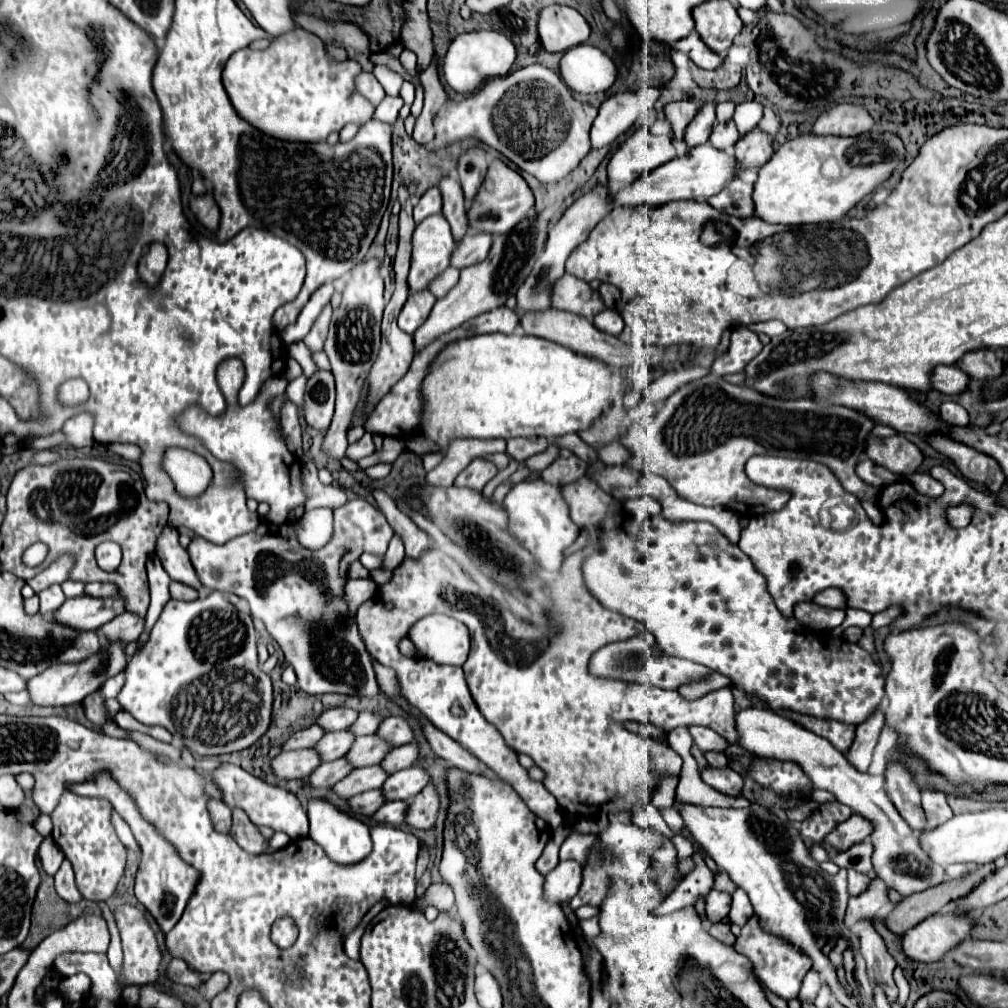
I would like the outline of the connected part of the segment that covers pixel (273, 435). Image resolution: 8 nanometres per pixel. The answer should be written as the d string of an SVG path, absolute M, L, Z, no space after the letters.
M273 377L265 383L263 393L257 397L255 403L247 407L237 407L223 417L207 417L201 409L191 407L181 417L181 427L185 433L195 435L203 441L203 445L221 461L233 463L243 473L245 493L247 497L257 499L259 503L267 503L271 507L271 513L275 519L271 523L285 523L287 515L299 507L305 505L307 493L303 487L303 475L301 475L301 463L297 459L297 471L293 471L295 455L285 447L285 443L279 439L277 425L273 421L271 411L267 409L267 403L271 397L283 393L287 387L285 377Z

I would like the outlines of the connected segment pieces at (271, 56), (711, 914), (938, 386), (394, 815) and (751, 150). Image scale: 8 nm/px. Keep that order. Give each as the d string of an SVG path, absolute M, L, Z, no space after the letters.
M293 29L285 35L279 35L271 41L271 45L263 51L253 51L249 47L239 49L231 55L231 59L225 63L223 69L223 87L237 109L237 113L253 123L253 127L261 129L263 133L287 141L323 141L331 131L341 131L347 123L367 123L371 119L375 107L367 103L365 97L359 95L355 89L355 77L361 73L361 65L353 59L345 59L341 63L333 63L325 51L323 41L305 31L305 29Z
M711 891L707 895L707 901L705 901L705 913L707 917L717 923L721 919L725 919L731 911L731 895L725 893L725 891Z
M939 365L931 371L931 389L945 395L959 395L967 389L969 377L955 365Z
M387 801L375 815L373 821L375 823L387 823L387 825L401 825L405 821L407 815L407 801Z
M759 129L749 131L743 139L735 143L735 159L739 161L741 167L757 169L759 165L765 165L771 155L773 155L771 135Z

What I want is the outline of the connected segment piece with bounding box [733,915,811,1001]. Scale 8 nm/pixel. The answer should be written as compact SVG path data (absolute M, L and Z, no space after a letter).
M755 915L743 925L741 935L737 937L733 947L735 947L735 951L739 951L747 959L751 959L751 963L757 967L755 973L759 975L761 981L765 981L765 985L773 993L777 993L785 1001L795 999L799 995L801 981L803 981L805 973L811 969L811 959L807 959L803 955L803 951L799 951L797 947L791 947L791 943L783 943L783 939L779 939L777 935L771 935L769 931L763 931L763 927L761 927L759 919L755 919Z

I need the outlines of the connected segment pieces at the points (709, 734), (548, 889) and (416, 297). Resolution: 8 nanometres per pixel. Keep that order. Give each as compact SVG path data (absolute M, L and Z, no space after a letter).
M689 727L689 733L693 737L693 743L705 753L705 751L725 751L729 747L729 743L717 735L715 731L707 729L707 727Z
M561 861L547 877L545 877L545 897L553 903L569 901L577 895L583 881L583 865L575 861Z
M421 291L421 293L411 293L407 303L403 305L399 313L399 329L413 335L419 325L429 317L433 305L435 305L435 295L431 291Z

